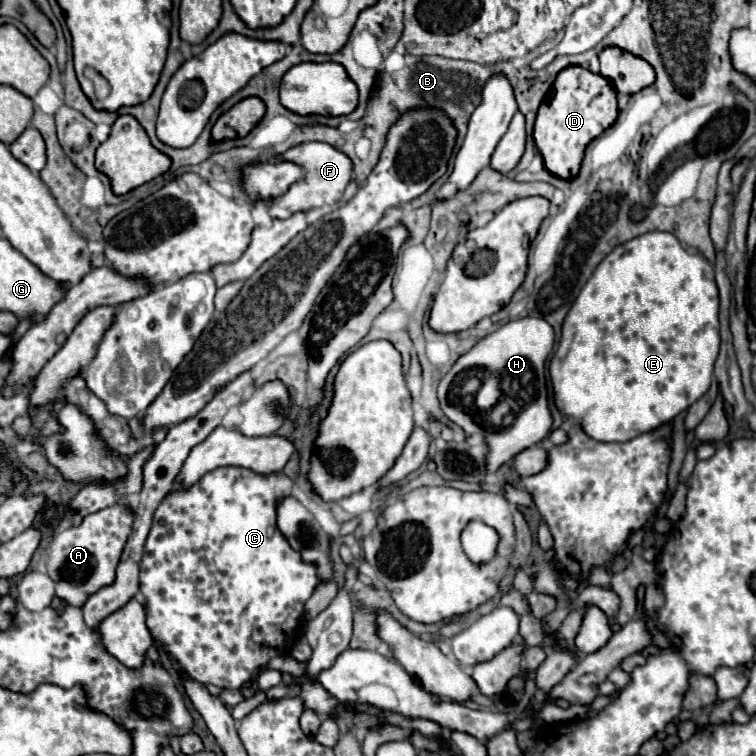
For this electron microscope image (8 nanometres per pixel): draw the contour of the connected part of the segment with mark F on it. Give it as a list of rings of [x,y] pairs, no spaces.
[[[302,143],[288,149],[284,155],[280,155],[280,159],[296,159],[296,163],[304,167],[304,183],[294,183],[288,195],[282,195],[280,199],[276,199],[276,203],[272,203],[270,215],[276,219],[288,219],[298,211],[308,213],[310,209],[322,205],[334,205],[342,199],[344,189],[352,181],[352,159],[328,143]]]

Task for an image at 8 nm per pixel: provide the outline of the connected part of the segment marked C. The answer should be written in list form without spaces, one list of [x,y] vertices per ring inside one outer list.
[[[218,467],[204,475],[194,487],[188,491],[170,491],[166,499],[160,503],[160,507],[154,513],[152,529],[148,533],[146,545],[144,545],[144,555],[140,561],[140,593],[144,597],[146,605],[146,625],[150,629],[150,635],[154,639],[154,645],[158,651],[170,655],[170,665],[176,671],[182,671],[188,679],[194,681],[204,681],[202,685],[218,685],[220,689],[240,689],[246,681],[252,681],[258,677],[262,669],[270,663],[270,659],[290,653],[294,643],[300,637],[302,631],[302,617],[304,617],[304,603],[310,599],[314,593],[316,585],[320,583],[318,571],[314,563],[302,561],[300,553],[294,551],[288,543],[288,539],[280,533],[276,525],[276,509],[280,501],[284,501],[292,493],[292,479],[280,473],[270,473],[270,475],[260,475],[244,467]]]

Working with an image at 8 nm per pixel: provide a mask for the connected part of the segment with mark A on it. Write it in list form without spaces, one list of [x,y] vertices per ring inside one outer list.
[[[116,503],[86,515],[80,525],[58,533],[50,543],[50,553],[46,559],[46,573],[56,585],[56,597],[68,605],[82,607],[92,593],[112,585],[116,581],[116,567],[132,531],[132,523],[134,511],[124,503]]]

